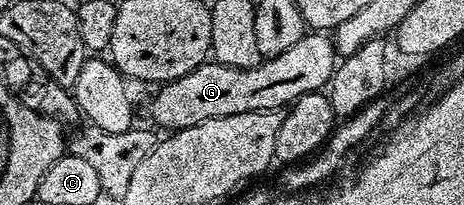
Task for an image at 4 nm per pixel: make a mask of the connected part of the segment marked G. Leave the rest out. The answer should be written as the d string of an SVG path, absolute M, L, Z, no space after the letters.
M308 31L302 39L298 39L298 43L294 43L294 47L290 47L290 51L282 51L276 57L261 60L260 64L252 69L235 69L219 63L205 63L193 73L161 84L157 88L160 90L157 91L156 98L152 101L152 117L162 128L168 129L164 131L175 131L194 127L206 119L218 119L226 115L280 111L303 94L323 90L331 82L332 72L336 70L337 64L338 54L333 38L324 31Z

